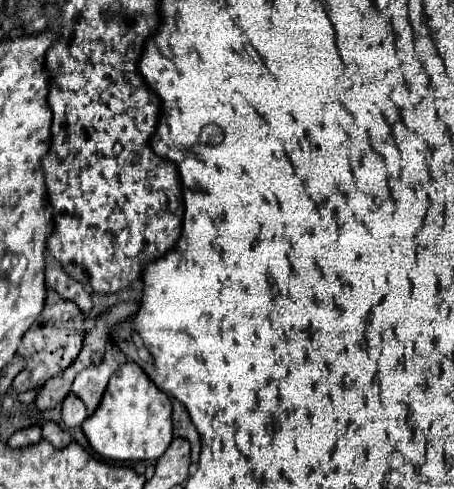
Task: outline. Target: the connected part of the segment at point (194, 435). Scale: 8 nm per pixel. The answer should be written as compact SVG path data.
M171 397L171 405L173 405L173 435L175 437L185 437L191 443L191 463L199 461L199 451L201 451L201 439L199 433L195 429L195 425L191 423L187 409Z

